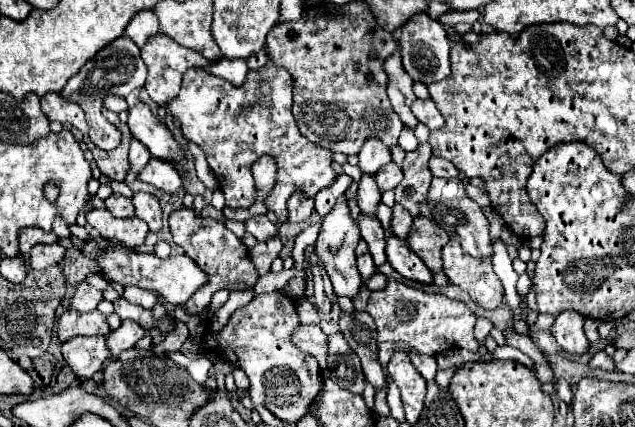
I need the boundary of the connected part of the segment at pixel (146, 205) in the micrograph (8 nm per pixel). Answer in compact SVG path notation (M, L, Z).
M136 192L132 198L132 204L136 208L136 216L144 220L152 232L162 230L162 208L156 196L146 194L146 192Z

